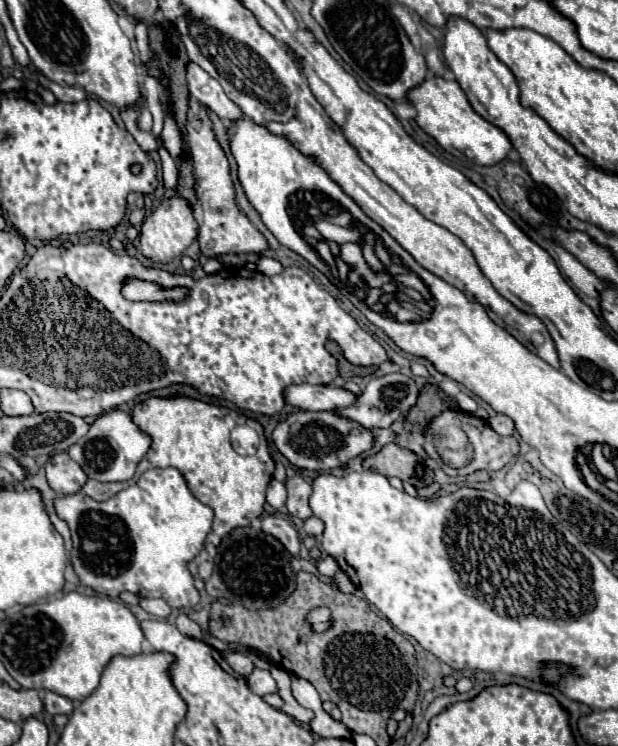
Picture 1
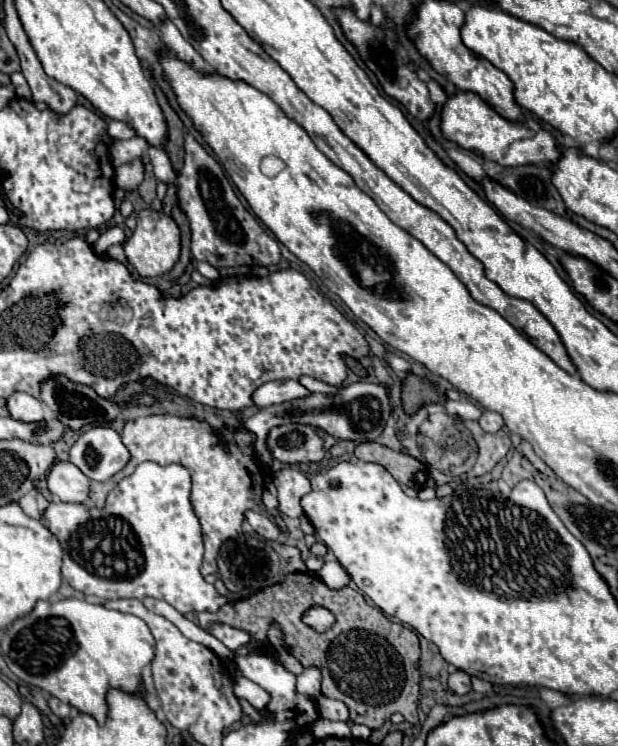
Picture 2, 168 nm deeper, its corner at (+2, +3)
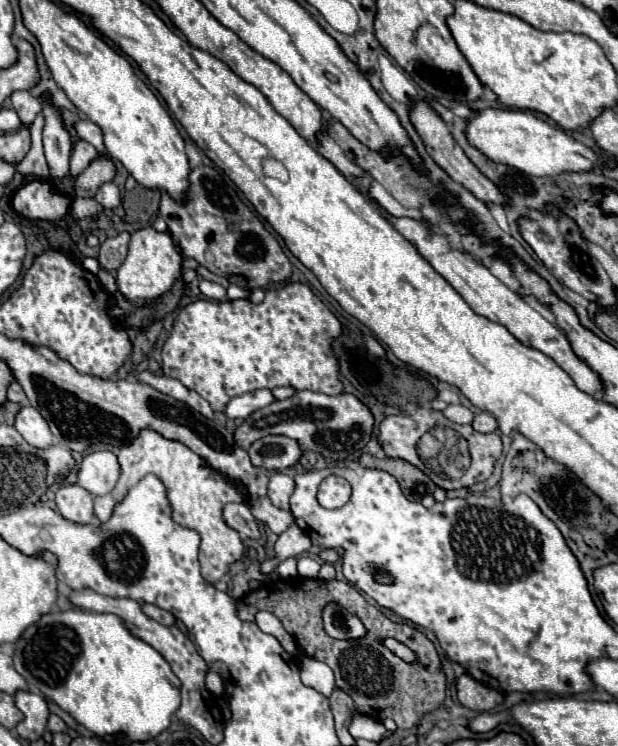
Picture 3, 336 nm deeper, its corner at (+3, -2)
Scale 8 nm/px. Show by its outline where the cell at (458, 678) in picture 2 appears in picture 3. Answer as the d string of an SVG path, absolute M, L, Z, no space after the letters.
M463 674L457 678L455 690L457 690L459 702L469 710L491 710L503 700L503 694L473 680L469 674Z

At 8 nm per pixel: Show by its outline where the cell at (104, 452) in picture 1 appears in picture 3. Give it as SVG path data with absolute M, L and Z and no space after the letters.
M97 450L85 454L77 468L77 482L93 496L101 496L113 490L121 474L119 460L109 450Z

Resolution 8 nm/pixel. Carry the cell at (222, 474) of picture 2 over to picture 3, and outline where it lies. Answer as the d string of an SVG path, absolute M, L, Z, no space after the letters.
M141 430L139 436L123 446L117 454L119 464L121 464L121 476L115 488L105 494L105 496L95 496L95 516L105 522L109 520L113 506L125 496L125 492L137 484L145 474L155 474L163 480L167 492L169 492L169 502L173 506L173 520L185 528L191 528L199 532L201 536L201 546L199 548L199 562L201 562L201 574L209 584L215 584L227 570L229 564L239 560L243 556L243 542L239 534L227 526L223 520L223 508L229 502L245 502L245 496L237 488L237 484L229 482L225 474L219 470L213 470L205 464L201 456L197 456L191 448L187 448L183 442L163 438L155 430Z

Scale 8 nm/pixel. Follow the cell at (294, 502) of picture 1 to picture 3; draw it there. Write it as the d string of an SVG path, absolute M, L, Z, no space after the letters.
M273 472L269 478L269 492L267 496L271 498L271 502L281 508L281 510L289 510L289 498L295 490L295 480L287 474L281 472Z

